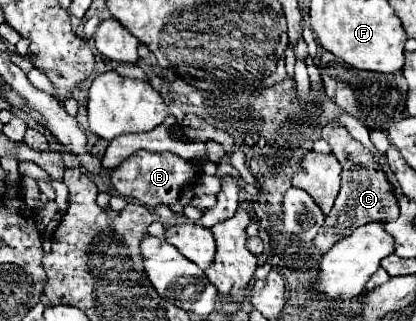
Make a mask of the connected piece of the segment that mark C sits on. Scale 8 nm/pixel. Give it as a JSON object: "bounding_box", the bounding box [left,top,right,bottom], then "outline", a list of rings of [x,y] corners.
{"bounding_box":[313,122,399,254],"outline":[[[329,122],[323,128],[321,136],[333,148],[333,154],[337,156],[337,160],[343,166],[343,178],[341,178],[339,196],[337,196],[329,216],[325,218],[325,222],[323,222],[319,234],[315,236],[315,242],[313,242],[317,246],[317,250],[323,254],[335,242],[339,242],[341,238],[349,236],[353,230],[357,230],[359,226],[363,226],[367,222],[381,222],[381,220],[397,218],[399,206],[397,206],[397,198],[395,198],[393,186],[389,184],[385,172],[375,162],[373,154],[367,148],[363,148],[361,142],[353,140],[349,136],[349,132],[343,126],[339,126],[337,122]]]}

